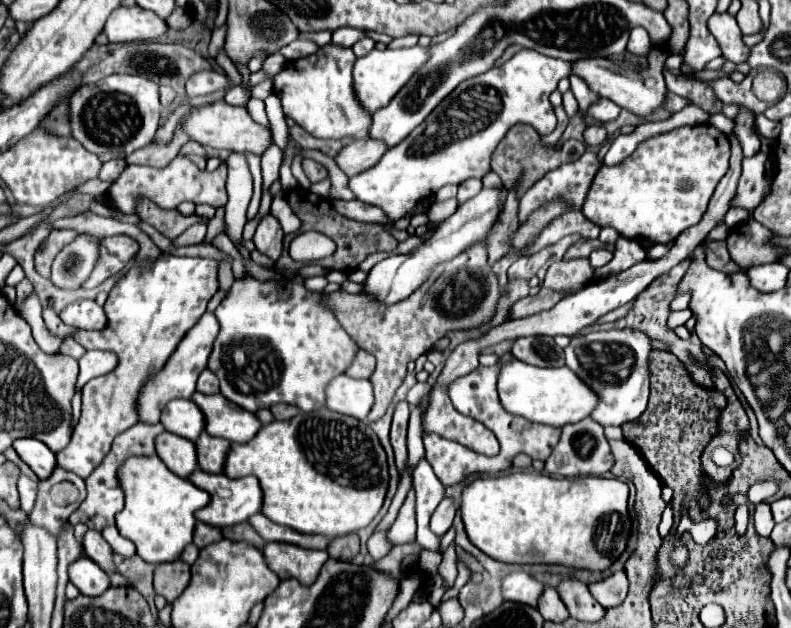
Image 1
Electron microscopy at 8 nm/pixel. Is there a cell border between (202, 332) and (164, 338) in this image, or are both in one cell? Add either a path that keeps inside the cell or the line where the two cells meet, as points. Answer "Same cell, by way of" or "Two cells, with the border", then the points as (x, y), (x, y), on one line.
Two cells, with the border (170, 357), (178, 347), (178, 344), (181, 343), (186, 332), (189, 332), (190, 328), (193, 328), (194, 324), (197, 324), (198, 320), (206, 313)

